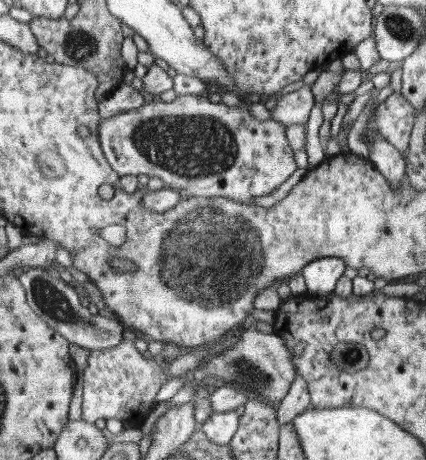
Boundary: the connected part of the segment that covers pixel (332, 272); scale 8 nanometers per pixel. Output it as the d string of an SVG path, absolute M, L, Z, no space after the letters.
M321 258L306 265L302 271L306 293L313 297L325 297L333 293L345 273L346 265L343 258Z

